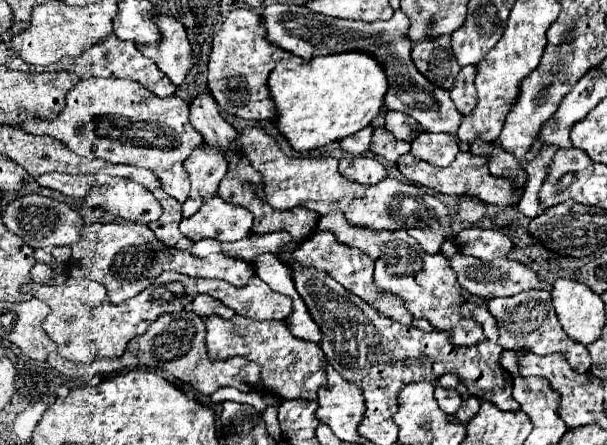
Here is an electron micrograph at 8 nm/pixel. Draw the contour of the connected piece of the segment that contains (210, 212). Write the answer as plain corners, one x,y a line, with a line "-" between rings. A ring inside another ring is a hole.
220,197
204,201
198,213
180,221
180,231
192,241
216,239
216,241
240,241
248,237
252,227
252,213
244,207
230,205

